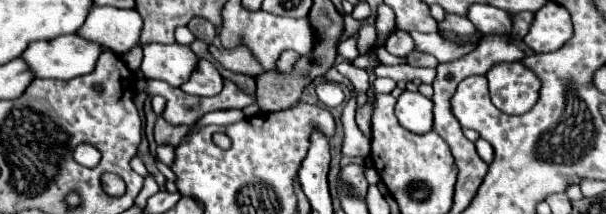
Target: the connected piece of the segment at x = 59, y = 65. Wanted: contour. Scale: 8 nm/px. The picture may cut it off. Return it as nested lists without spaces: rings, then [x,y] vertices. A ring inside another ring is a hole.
[[[73,33],[73,35],[55,37],[51,41],[33,41],[27,45],[21,59],[31,69],[35,79],[65,79],[67,81],[67,79],[75,79],[79,75],[91,73],[99,53],[101,53],[99,47],[95,47],[91,41],[83,41],[83,37]]]

